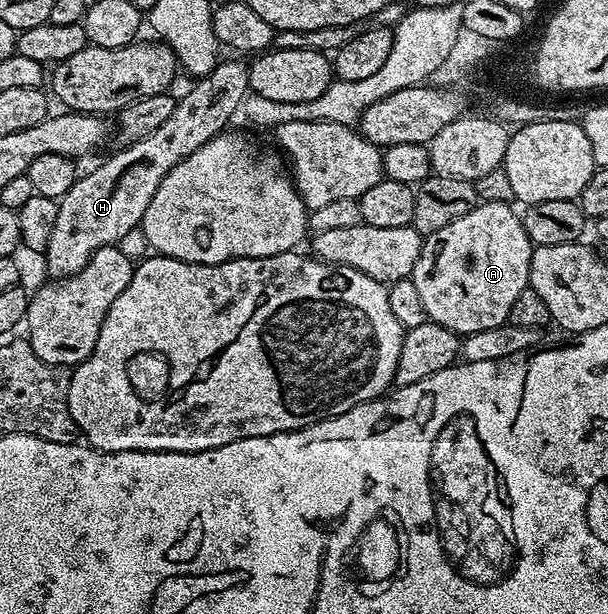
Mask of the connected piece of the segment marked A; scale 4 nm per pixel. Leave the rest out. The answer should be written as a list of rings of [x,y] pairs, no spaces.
[[[481,202],[476,205],[474,210],[470,210],[470,214],[462,214],[462,218],[450,222],[450,226],[442,226],[442,230],[438,230],[426,237],[410,279],[414,282],[414,286],[418,286],[418,294],[422,297],[422,304],[426,306],[426,314],[431,323],[446,326],[451,332],[457,334],[469,334],[482,331],[483,328],[502,326],[507,321],[510,314],[510,306],[514,306],[514,298],[518,298],[518,294],[522,294],[522,290],[529,287],[528,275],[530,274],[532,249],[534,247],[531,238],[528,237],[524,229],[521,213],[519,211],[515,212],[512,207],[511,203],[490,202],[485,204]]]

